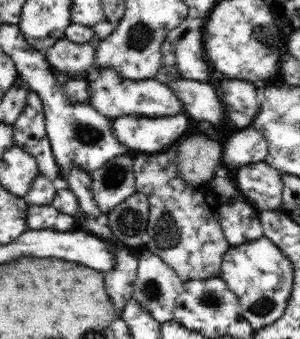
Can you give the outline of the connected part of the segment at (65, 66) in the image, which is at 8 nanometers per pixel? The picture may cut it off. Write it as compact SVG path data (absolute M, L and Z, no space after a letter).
M94 36L92 42L78 44L66 38L58 39L54 46L44 50L46 61L54 73L70 77L83 77L93 66L99 39Z

